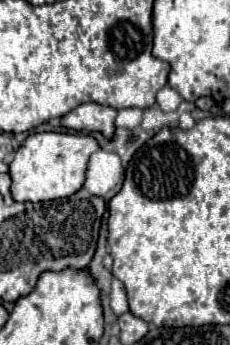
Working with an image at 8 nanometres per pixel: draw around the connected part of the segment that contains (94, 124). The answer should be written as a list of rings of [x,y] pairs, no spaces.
[[[82,103],[70,113],[62,117],[62,125],[74,131],[98,131],[104,133],[106,139],[114,137],[114,119],[116,119],[116,109],[100,105],[100,103]]]

